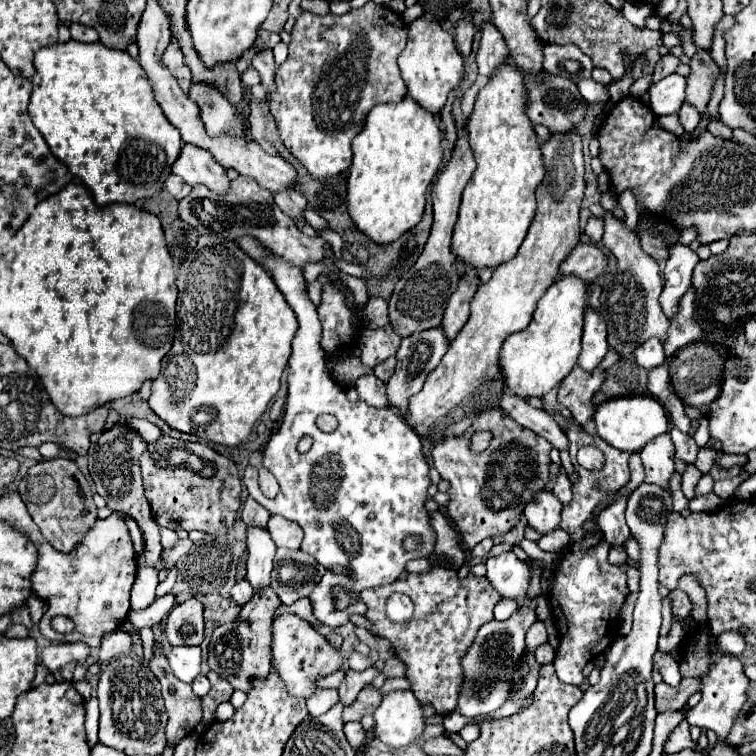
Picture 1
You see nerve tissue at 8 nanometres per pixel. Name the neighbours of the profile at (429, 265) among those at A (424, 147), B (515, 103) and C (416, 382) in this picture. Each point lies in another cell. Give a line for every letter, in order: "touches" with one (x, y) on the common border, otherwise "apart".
A: touches (437, 173)
B: touches (462, 192)
C: touches (421, 331)

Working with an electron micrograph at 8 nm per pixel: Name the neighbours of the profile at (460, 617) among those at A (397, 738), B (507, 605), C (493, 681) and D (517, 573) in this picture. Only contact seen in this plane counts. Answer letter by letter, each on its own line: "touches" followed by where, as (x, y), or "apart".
A: touches (415, 695)
B: touches (494, 608)
C: touches (462, 660)
D: touches (494, 586)

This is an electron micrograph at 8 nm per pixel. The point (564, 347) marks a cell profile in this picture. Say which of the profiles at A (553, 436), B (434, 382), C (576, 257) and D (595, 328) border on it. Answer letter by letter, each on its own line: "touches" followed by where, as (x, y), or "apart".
A: touches (516, 395)
B: touches (519, 331)
C: touches (576, 277)
D: touches (581, 335)

